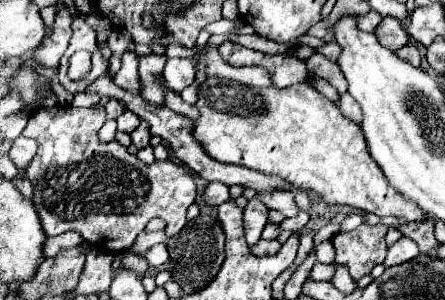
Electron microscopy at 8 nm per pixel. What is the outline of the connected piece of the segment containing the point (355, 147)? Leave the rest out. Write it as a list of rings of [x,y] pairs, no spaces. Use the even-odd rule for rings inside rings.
[[[207,78],[199,88],[199,100],[195,106],[199,108],[201,118],[195,122],[193,134],[205,146],[207,154],[219,162],[239,164],[263,174],[279,176],[299,190],[317,194],[327,204],[351,206],[377,216],[397,216],[405,222],[421,222],[429,218],[425,212],[413,206],[413,202],[407,202],[387,184],[385,176],[367,150],[359,124],[347,120],[335,102],[327,100],[305,82],[277,90],[275,86],[255,88],[239,82]]]

